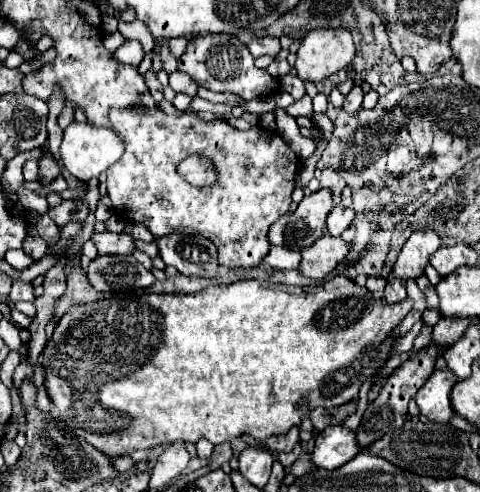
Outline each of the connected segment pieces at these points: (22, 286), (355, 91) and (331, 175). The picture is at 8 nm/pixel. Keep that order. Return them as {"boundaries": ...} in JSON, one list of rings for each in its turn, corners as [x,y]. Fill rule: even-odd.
{"boundaries":[[[[13,279],[13,289],[11,289],[9,299],[11,299],[13,303],[17,303],[17,301],[35,301],[33,285],[31,285],[31,283],[27,283],[27,281]]],[[[355,85],[351,89],[351,93],[345,97],[345,103],[343,103],[343,111],[347,113],[357,113],[361,109],[361,101],[363,101],[363,91],[359,85]]],[[[325,169],[321,175],[321,187],[329,189],[333,197],[339,201],[341,199],[341,189],[345,187],[345,179],[335,171],[335,169]]]]}

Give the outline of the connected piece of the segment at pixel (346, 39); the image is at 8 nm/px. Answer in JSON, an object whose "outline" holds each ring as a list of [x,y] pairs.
{"outline":[[[315,29],[299,45],[295,73],[301,81],[317,83],[345,69],[353,57],[355,45],[347,29]]]}

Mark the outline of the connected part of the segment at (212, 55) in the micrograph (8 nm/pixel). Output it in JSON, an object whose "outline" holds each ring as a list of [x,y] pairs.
{"outline":[[[201,35],[189,41],[185,53],[179,57],[177,71],[187,73],[199,87],[215,93],[235,93],[243,99],[267,97],[279,91],[279,81],[273,79],[265,69],[257,69],[249,49],[231,35]]]}

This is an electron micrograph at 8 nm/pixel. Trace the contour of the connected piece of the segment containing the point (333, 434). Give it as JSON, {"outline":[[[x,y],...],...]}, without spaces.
{"outline":[[[343,425],[323,429],[315,439],[315,449],[311,453],[311,461],[317,467],[333,471],[343,463],[351,461],[359,453],[359,445],[355,433]]]}

